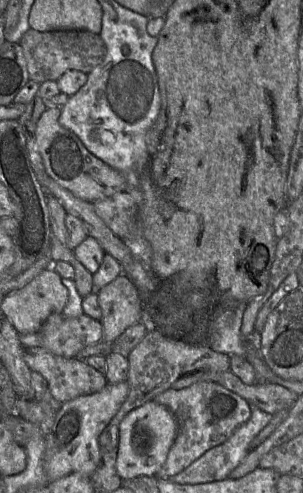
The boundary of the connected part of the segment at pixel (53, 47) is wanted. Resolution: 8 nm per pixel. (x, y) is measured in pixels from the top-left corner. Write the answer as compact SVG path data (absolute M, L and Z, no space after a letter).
M30 28L22 36L19 44L26 59L29 80L39 84L45 81L57 81L70 70L89 74L103 61L106 53L100 34L87 30L39 32Z

